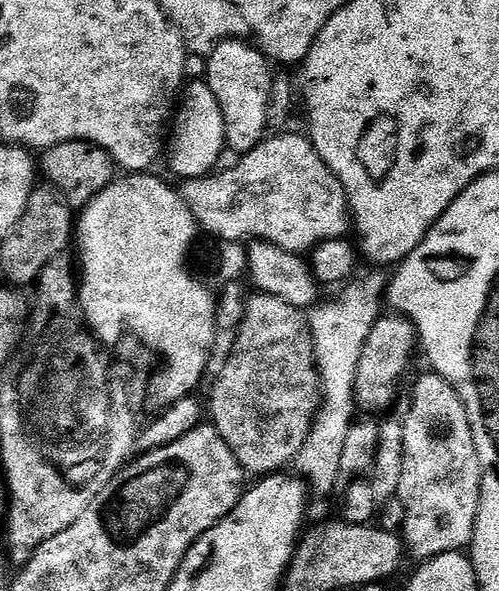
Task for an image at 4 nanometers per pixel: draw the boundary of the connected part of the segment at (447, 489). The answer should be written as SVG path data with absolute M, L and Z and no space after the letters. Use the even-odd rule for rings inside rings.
M436 385L429 386L429 391L424 391L412 403L412 408L408 411L408 417L403 420L407 440L405 441L404 460L402 461L402 478L403 484L400 487L398 499L405 503L408 508L404 511L404 529L402 529L402 539L424 539L424 543L428 543L428 547L432 547L432 551L436 551L440 556L445 553L456 553L461 549L467 548L472 541L472 535L469 528L476 527L476 514L480 512L480 471L481 464L476 461L477 450L472 447L471 441L468 439L467 430L464 427L463 417L460 415L459 407L455 403L453 397ZM432 423L454 423L452 427L452 437L448 439L434 439L434 425Z

